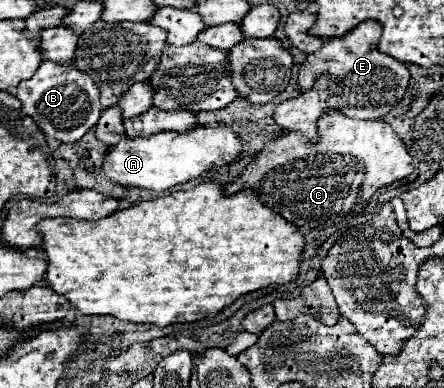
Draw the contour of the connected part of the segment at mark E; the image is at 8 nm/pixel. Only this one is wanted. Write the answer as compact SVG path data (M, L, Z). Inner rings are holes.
M364 20L350 32L338 38L330 38L324 46L308 54L306 60L300 64L298 70L298 86L300 90L310 90L312 82L318 74L330 76L330 96L328 96L328 110L338 110L350 118L360 120L376 120L386 116L404 96L410 74L404 62L378 52L376 44L380 40L382 26L376 20Z

